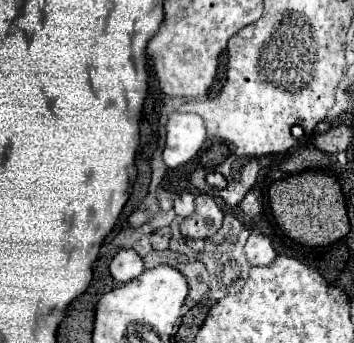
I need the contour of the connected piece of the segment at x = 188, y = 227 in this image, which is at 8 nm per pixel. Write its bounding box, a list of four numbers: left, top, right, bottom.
[180,194,224,240]

